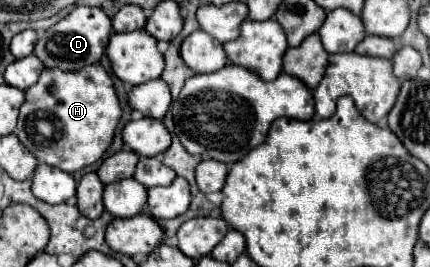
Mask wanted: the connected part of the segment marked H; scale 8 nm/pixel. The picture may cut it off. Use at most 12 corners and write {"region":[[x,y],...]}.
{"region":[[44,69],[16,135],[76,173],[122,117],[108,71]]}

